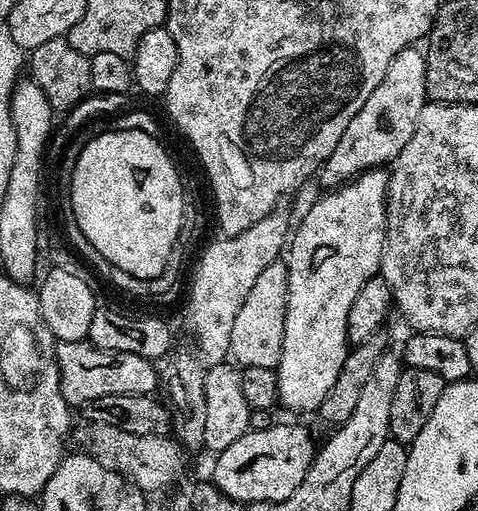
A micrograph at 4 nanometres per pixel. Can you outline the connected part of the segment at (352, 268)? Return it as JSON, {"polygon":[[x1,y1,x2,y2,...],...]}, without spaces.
{"polygon":[[384,168,368,170,365,174,358,174,350,182,324,192,324,195,309,208,300,222,300,227,295,227,290,241,286,246,286,261,288,263,288,299,286,300,286,332,282,332,282,356,277,364,275,372,278,380,278,402,288,410,312,410,319,411,320,406,326,400,330,388,334,388,334,380,338,380,338,372,342,372,342,364,346,360,350,349,348,333,346,332,346,316,350,316,350,304,354,304,354,296,358,296,362,284,366,280,377,277,380,273,380,261,384,251,384,237,388,227,388,176,389,171]]}

